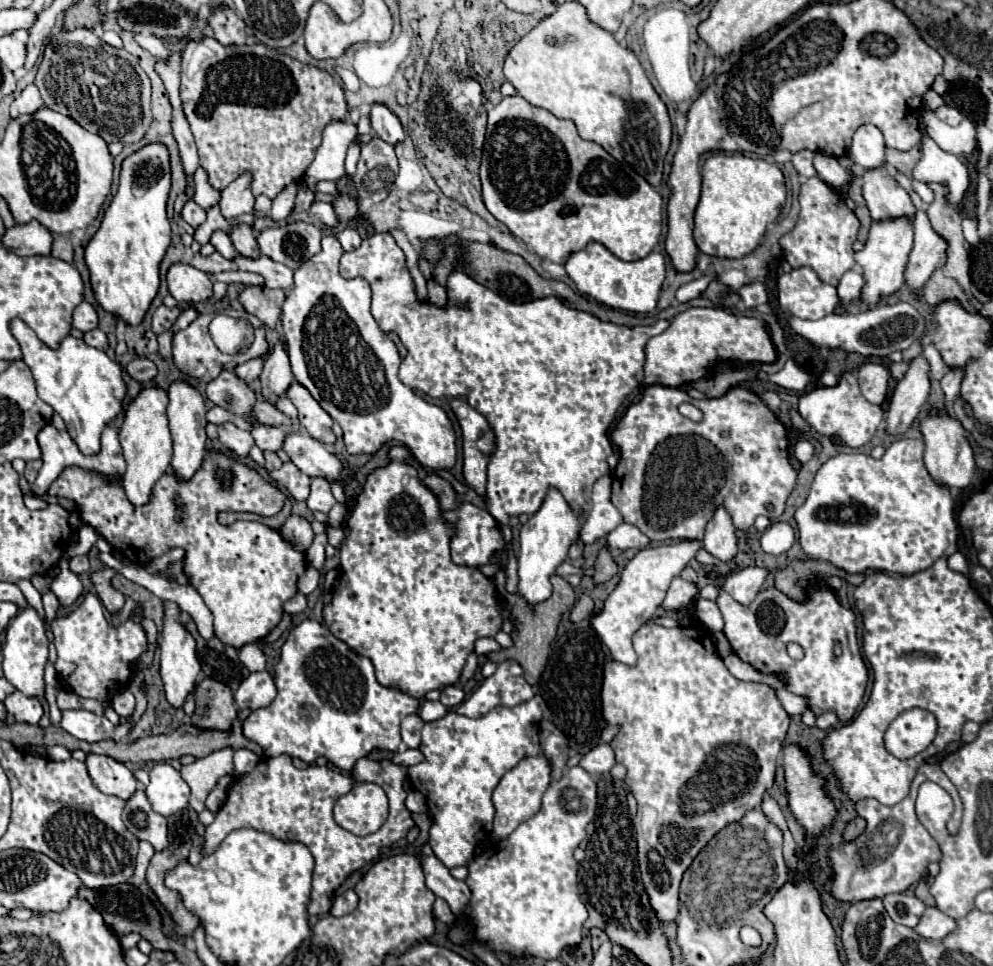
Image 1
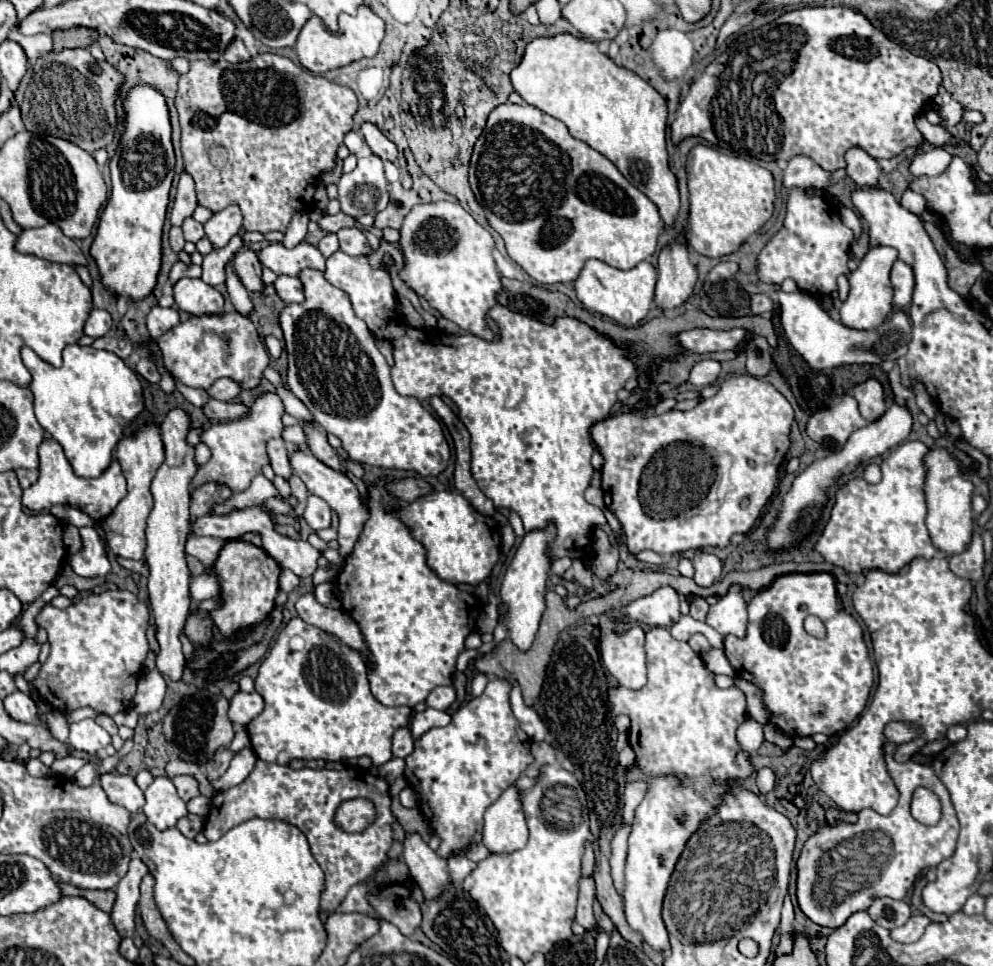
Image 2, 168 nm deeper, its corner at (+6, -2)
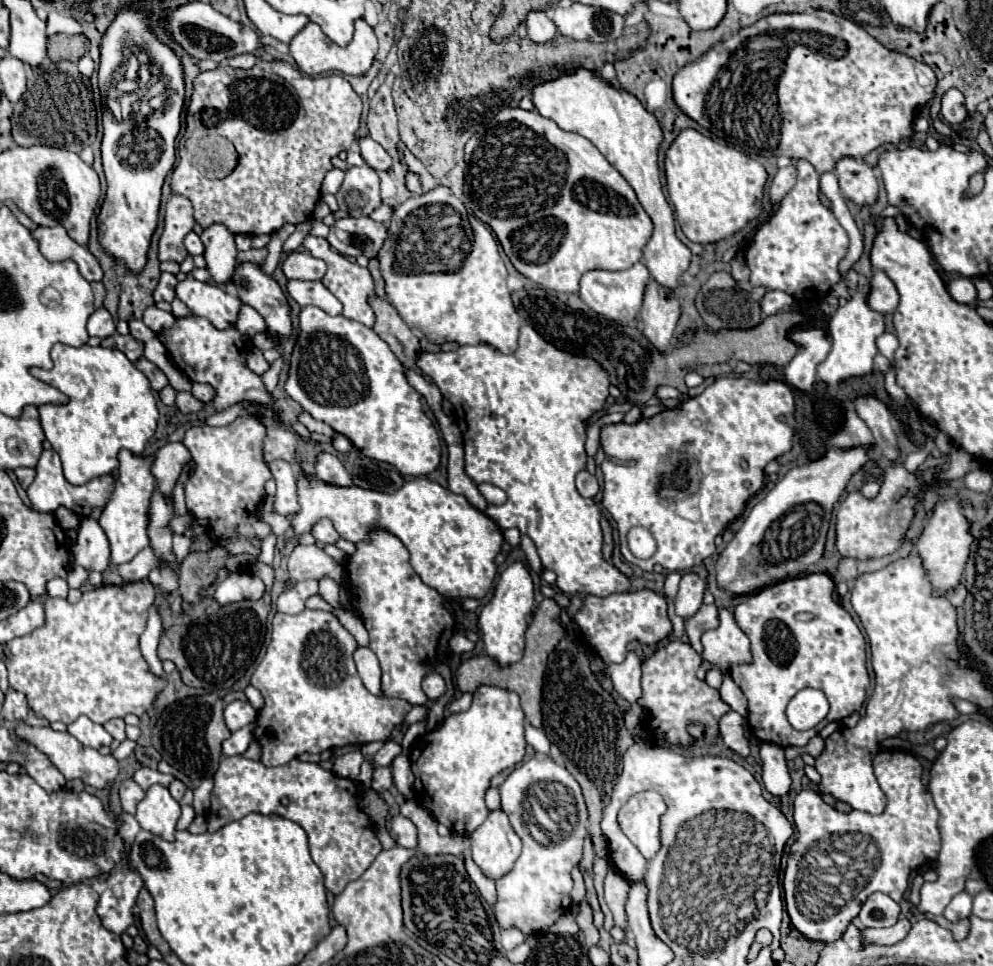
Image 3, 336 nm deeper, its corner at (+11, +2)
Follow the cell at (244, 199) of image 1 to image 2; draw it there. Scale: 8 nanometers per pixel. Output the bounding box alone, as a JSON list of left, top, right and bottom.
[204,203,242,247]

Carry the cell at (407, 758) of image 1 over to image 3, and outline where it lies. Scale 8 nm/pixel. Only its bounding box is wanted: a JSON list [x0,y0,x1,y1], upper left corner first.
[373,767,393,791]

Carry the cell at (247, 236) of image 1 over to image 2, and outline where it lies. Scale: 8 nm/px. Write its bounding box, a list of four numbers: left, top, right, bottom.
[232,247,262,291]

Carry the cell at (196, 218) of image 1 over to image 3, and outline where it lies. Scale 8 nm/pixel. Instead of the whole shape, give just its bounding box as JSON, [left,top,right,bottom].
[185,233,205,255]

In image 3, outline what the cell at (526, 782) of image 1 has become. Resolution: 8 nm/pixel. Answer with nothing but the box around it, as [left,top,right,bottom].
[469,809,521,881]

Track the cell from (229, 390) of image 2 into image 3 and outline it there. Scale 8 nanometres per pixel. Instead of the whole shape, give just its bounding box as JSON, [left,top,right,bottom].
[193,383,213,403]

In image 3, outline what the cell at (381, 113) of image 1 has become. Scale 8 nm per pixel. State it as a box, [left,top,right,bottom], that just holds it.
[359,137,391,171]

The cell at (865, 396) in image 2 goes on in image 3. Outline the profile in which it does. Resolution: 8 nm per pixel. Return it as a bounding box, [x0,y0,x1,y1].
[855,395,899,463]

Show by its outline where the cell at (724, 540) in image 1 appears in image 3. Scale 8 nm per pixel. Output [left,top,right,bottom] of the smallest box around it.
[675,573,705,621]

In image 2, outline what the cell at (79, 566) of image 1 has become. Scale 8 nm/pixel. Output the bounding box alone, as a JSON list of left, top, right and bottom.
[70,527,110,577]

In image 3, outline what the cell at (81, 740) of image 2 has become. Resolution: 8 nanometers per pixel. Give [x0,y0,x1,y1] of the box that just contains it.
[67,715,113,749]

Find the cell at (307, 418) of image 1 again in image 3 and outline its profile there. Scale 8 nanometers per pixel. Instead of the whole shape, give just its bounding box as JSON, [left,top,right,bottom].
[315,453,353,487]

